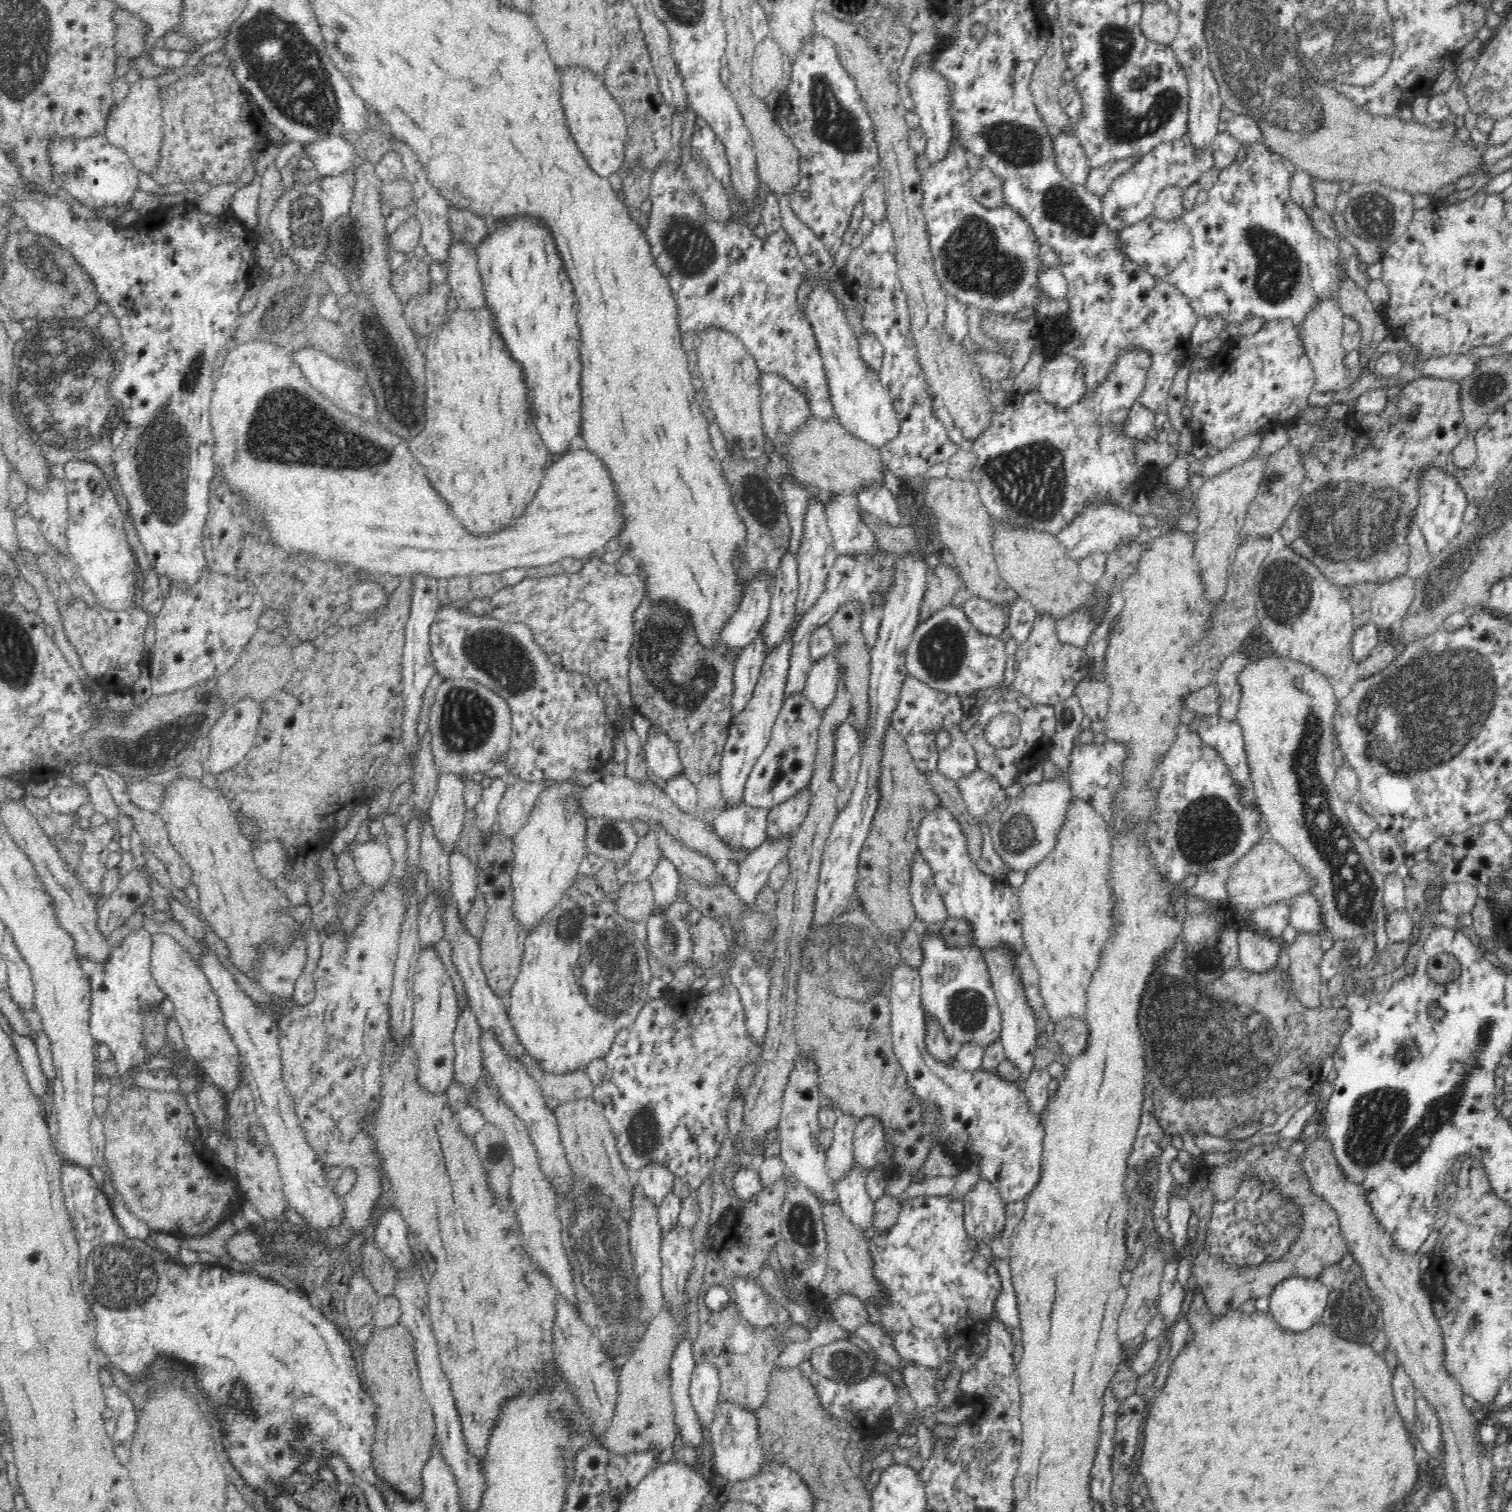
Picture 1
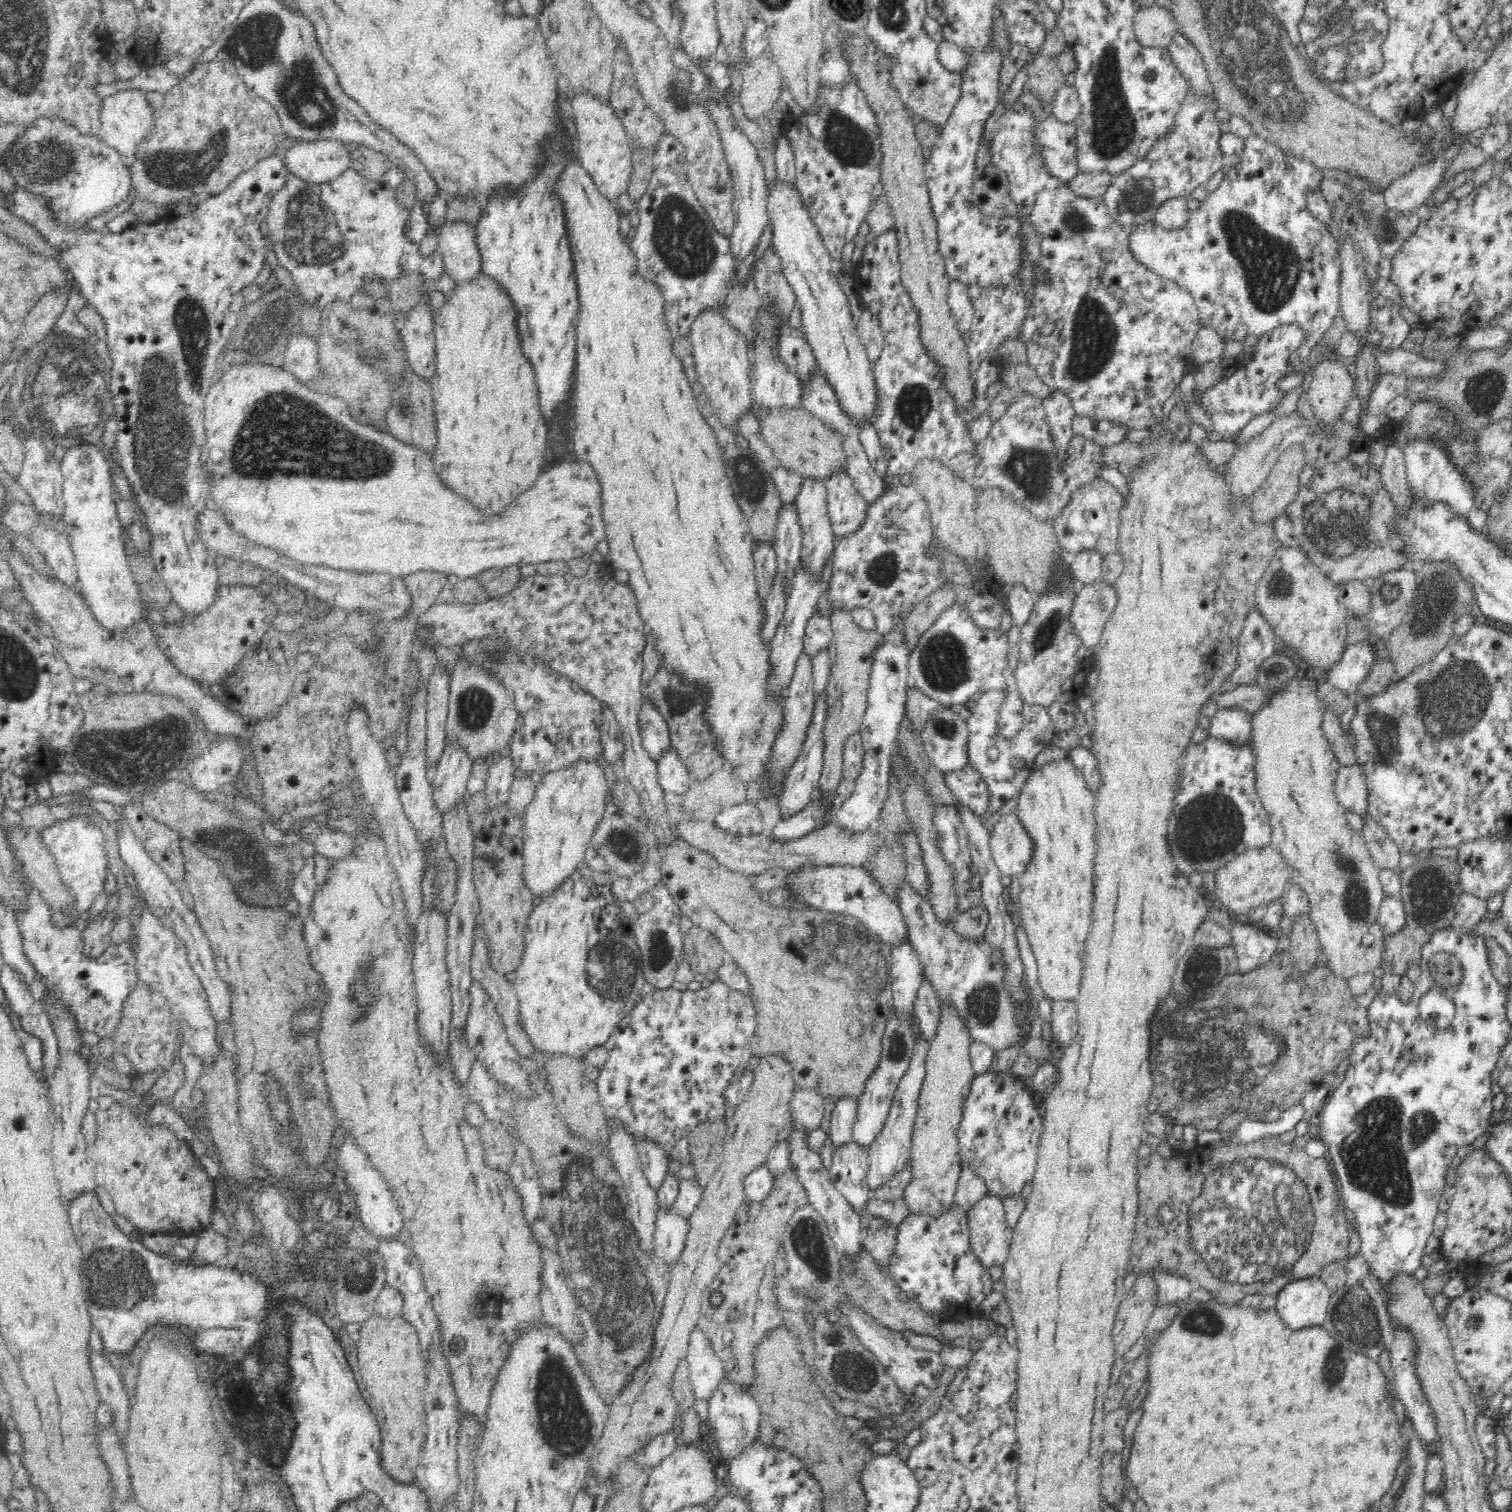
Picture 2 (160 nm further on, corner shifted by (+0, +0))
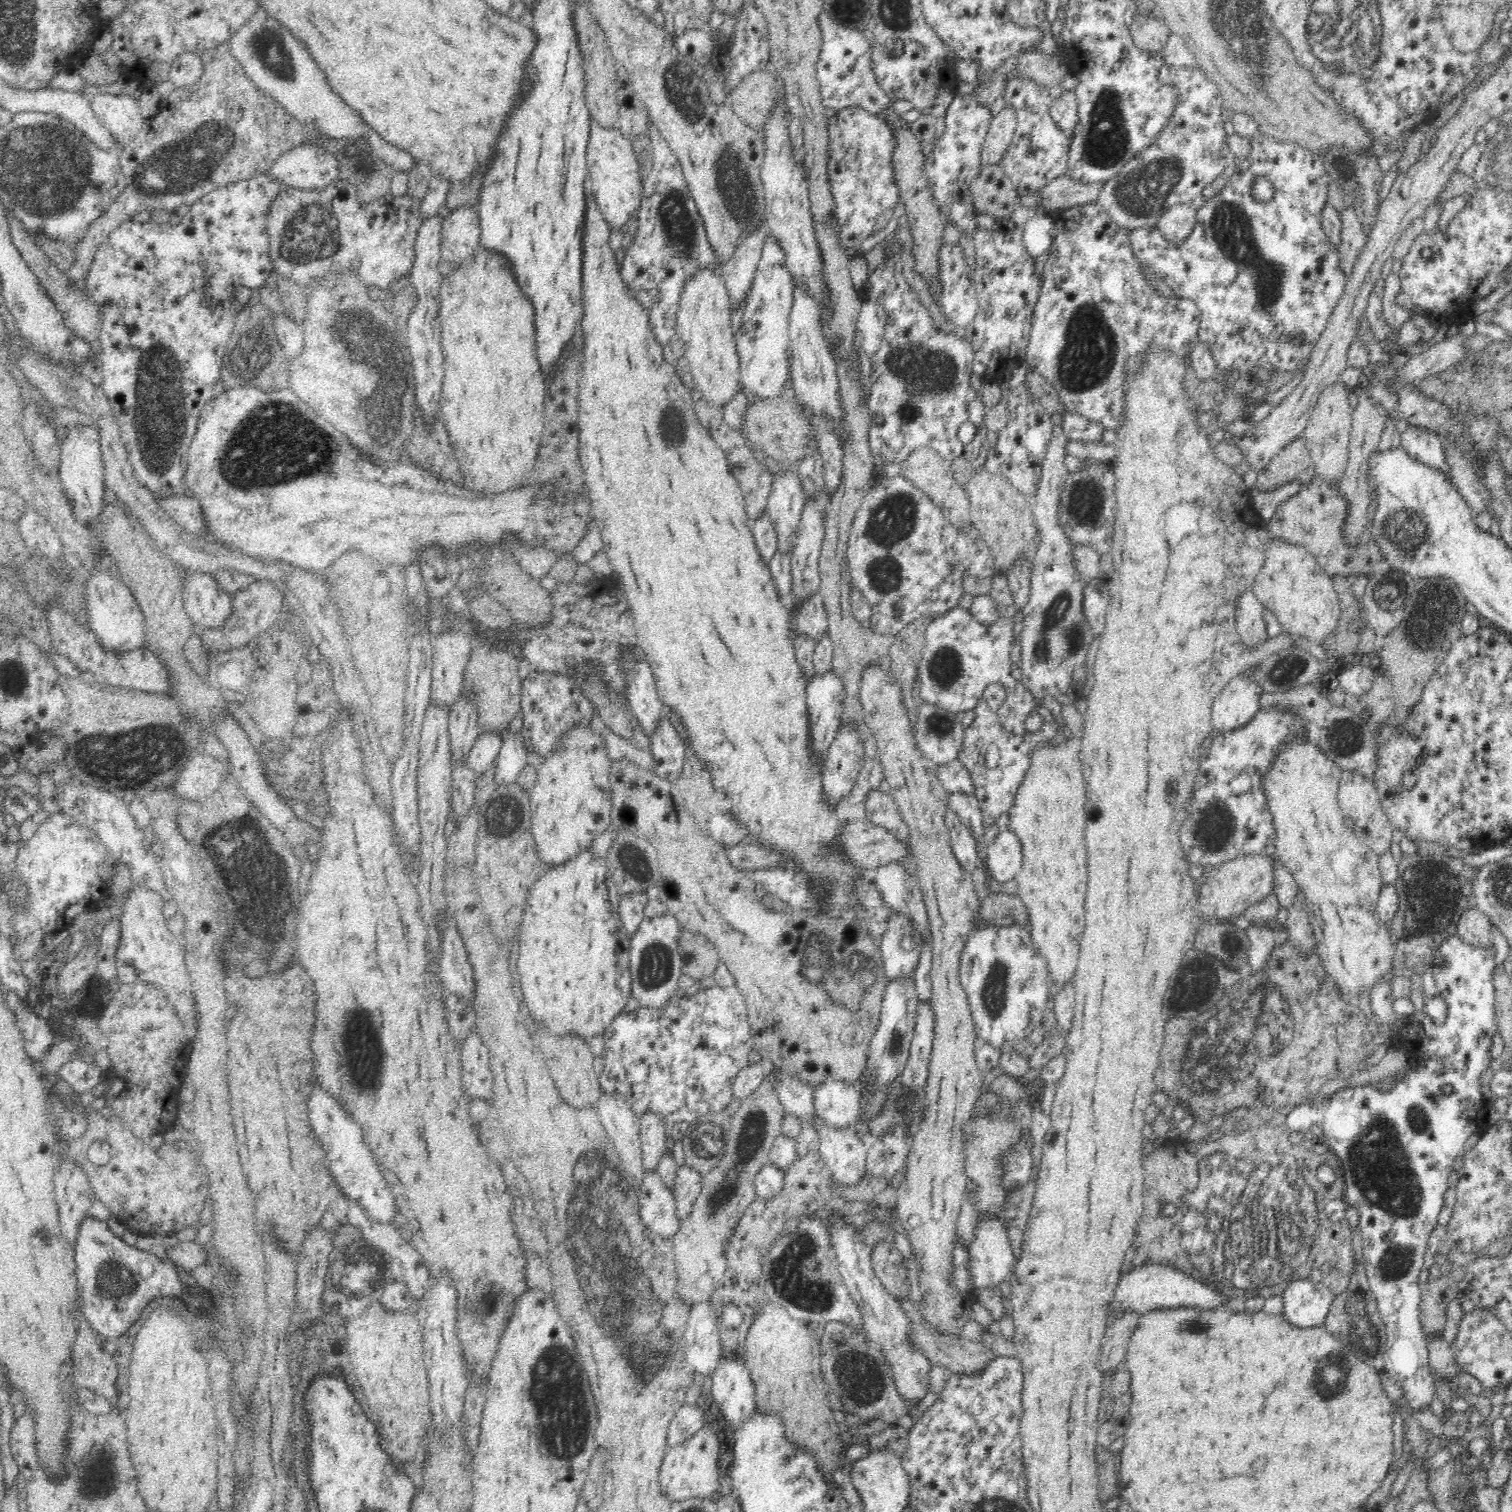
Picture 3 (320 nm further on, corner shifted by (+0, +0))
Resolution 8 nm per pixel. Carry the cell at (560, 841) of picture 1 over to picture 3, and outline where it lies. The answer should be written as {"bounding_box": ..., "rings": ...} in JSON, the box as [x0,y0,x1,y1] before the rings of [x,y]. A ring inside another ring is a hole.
{"bounding_box":[528,724,613,867],"rings":[[[582,724],[576,725],[575,727],[574,730],[564,732],[564,736],[560,736],[559,751],[554,751],[552,756],[544,760],[541,767],[537,770],[537,780],[533,786],[533,790],[528,792],[529,808],[531,810],[531,820],[529,821],[529,824],[533,826],[531,832],[534,836],[534,840],[536,840],[536,842],[534,842],[536,852],[538,853],[538,856],[540,856],[542,864],[545,867],[557,867],[559,864],[570,860],[573,856],[576,856],[576,853],[585,849],[586,846],[590,847],[592,840],[612,825],[611,810],[613,806],[611,805],[611,791],[609,790],[611,784],[609,774],[612,772],[612,767],[610,766],[610,760],[608,758],[608,747],[604,746],[604,739],[602,739],[601,736],[597,736],[593,733],[589,724],[588,726]]]}

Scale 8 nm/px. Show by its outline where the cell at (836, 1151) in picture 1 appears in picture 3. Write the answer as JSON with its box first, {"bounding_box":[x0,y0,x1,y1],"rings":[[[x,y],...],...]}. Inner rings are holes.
{"bounding_box":[813,1078,861,1129],"rings":[[[836,1078],[824,1080],[813,1087],[816,1116],[838,1129],[851,1128],[861,1112],[861,1090]]]}

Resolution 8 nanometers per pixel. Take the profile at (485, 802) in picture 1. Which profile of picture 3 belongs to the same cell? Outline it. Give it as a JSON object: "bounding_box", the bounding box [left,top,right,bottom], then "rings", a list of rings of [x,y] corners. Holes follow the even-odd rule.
{"bounding_box":[494,732,528,784],"rings":[[[512,732],[503,734],[503,745],[496,760],[494,782],[508,784],[516,783],[520,779],[518,776],[520,771],[527,766],[526,760],[524,760],[524,766],[520,766],[524,754],[528,754],[524,743],[523,735],[518,732],[516,734],[512,734]]]}

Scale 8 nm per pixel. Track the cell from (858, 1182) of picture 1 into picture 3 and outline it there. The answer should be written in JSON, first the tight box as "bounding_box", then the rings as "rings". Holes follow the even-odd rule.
{"bounding_box":[812,1116,868,1189],"rings":[[[816,1116],[812,1126],[820,1136],[819,1152],[828,1166],[831,1178],[840,1189],[851,1187],[867,1171],[868,1151],[853,1127],[838,1129]]]}

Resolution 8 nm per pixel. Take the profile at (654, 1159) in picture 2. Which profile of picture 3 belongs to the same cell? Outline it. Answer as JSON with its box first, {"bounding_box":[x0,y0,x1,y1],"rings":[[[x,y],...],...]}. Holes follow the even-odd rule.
{"bounding_box":[640,1113,666,1171],"rings":[[[644,1113],[640,1119],[643,1168],[656,1171],[662,1155],[666,1152],[666,1121],[656,1113]]]}

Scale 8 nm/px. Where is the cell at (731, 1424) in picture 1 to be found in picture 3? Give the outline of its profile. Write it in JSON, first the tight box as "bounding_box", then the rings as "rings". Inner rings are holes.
{"bounding_box":[711,1353,757,1430],"rings":[[[722,1353],[719,1365],[711,1374],[711,1396],[721,1415],[732,1429],[738,1430],[757,1410],[755,1386],[743,1361]]]}

